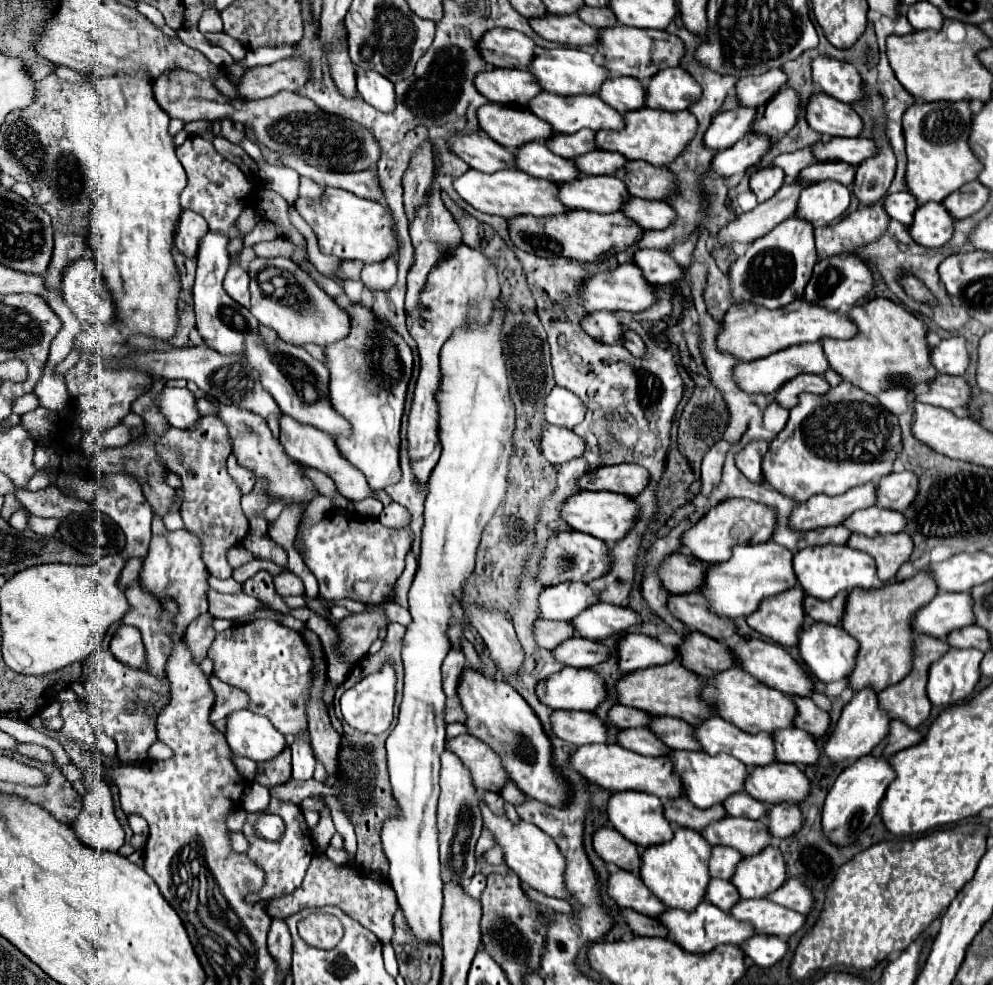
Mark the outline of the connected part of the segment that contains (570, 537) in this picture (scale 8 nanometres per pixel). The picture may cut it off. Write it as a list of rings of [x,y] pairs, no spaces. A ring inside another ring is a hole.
[[[570,530],[570,532],[560,532],[548,540],[546,552],[540,560],[538,580],[548,586],[556,586],[560,582],[570,582],[570,580],[590,582],[596,576],[600,578],[606,572],[610,572],[610,568],[612,568],[612,556],[610,556],[610,550],[604,540],[598,540],[584,532]]]

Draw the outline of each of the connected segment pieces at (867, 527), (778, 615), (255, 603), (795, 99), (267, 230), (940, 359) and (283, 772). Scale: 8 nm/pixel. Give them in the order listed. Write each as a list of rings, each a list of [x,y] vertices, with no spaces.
[[[870,506],[870,508],[854,512],[848,520],[844,520],[844,526],[850,528],[852,532],[872,538],[880,534],[902,532],[906,528],[906,518],[902,512]]]
[[[796,586],[774,598],[764,600],[760,608],[746,618],[746,622],[750,628],[780,646],[796,646],[800,626],[806,622],[802,600],[804,592]]]
[[[210,590],[208,602],[210,602],[210,614],[214,614],[216,618],[240,618],[240,616],[250,616],[256,610],[266,608],[266,604],[262,600],[248,596],[244,592],[220,594],[216,590]]]
[[[784,86],[768,104],[758,108],[754,120],[754,132],[768,134],[774,140],[780,140],[788,130],[794,128],[800,114],[800,96],[794,88]]]
[[[259,221],[255,228],[244,237],[243,245],[245,247],[252,247],[254,244],[261,241],[271,241],[276,239],[276,229],[272,223]]]
[[[952,336],[948,340],[942,340],[932,350],[932,362],[940,374],[964,374],[970,364],[968,354],[968,342],[962,336]]]
[[[284,750],[280,756],[272,758],[272,760],[266,760],[266,762],[260,762],[258,768],[264,768],[258,776],[256,776],[256,782],[266,786],[266,788],[272,788],[272,786],[278,786],[278,784],[284,784],[290,780],[290,750]]]

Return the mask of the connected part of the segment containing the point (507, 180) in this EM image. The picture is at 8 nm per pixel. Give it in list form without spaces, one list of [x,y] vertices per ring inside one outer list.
[[[468,170],[464,176],[454,180],[454,188],[476,210],[482,210],[486,214],[498,214],[502,218],[516,218],[516,216],[526,216],[526,214],[544,218],[544,216],[566,214],[568,210],[564,204],[558,204],[558,200],[554,200],[554,188],[558,188],[556,182],[540,180],[520,170],[500,170],[494,174]]]

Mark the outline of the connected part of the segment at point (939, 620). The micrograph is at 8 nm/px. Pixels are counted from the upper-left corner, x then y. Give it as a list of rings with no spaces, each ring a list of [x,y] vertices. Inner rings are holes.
[[[938,592],[938,596],[918,610],[912,630],[914,634],[930,634],[934,638],[944,638],[952,630],[964,628],[974,624],[974,600],[970,594],[952,594],[952,592]]]

